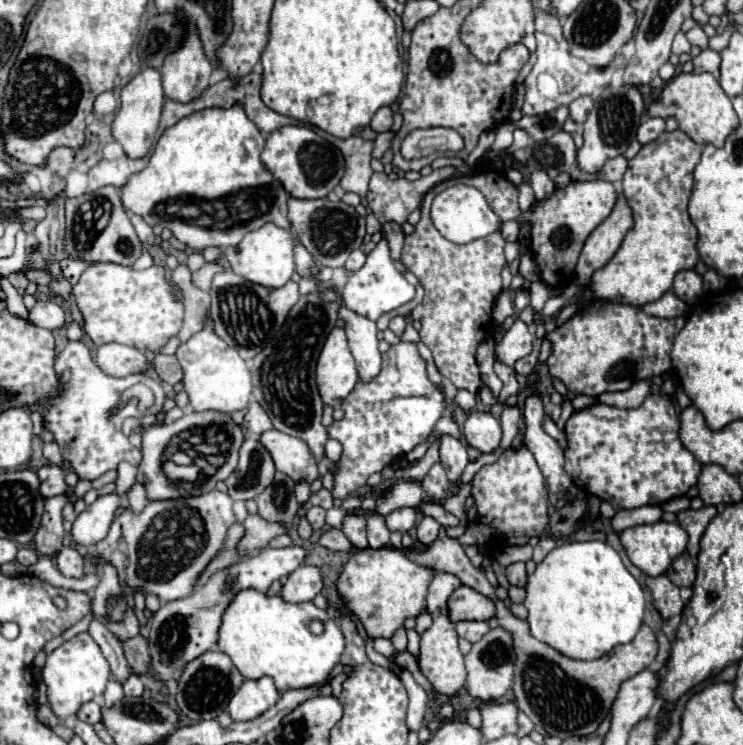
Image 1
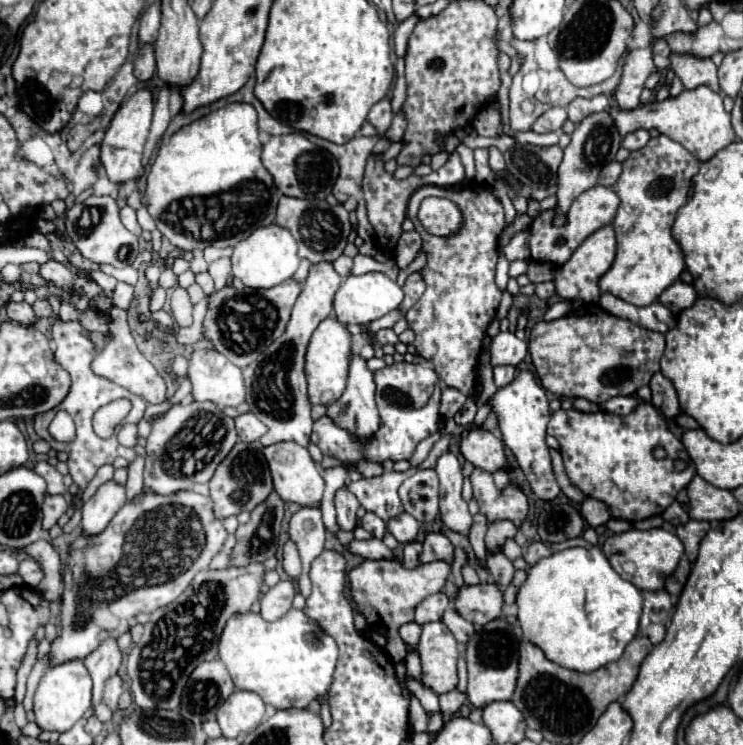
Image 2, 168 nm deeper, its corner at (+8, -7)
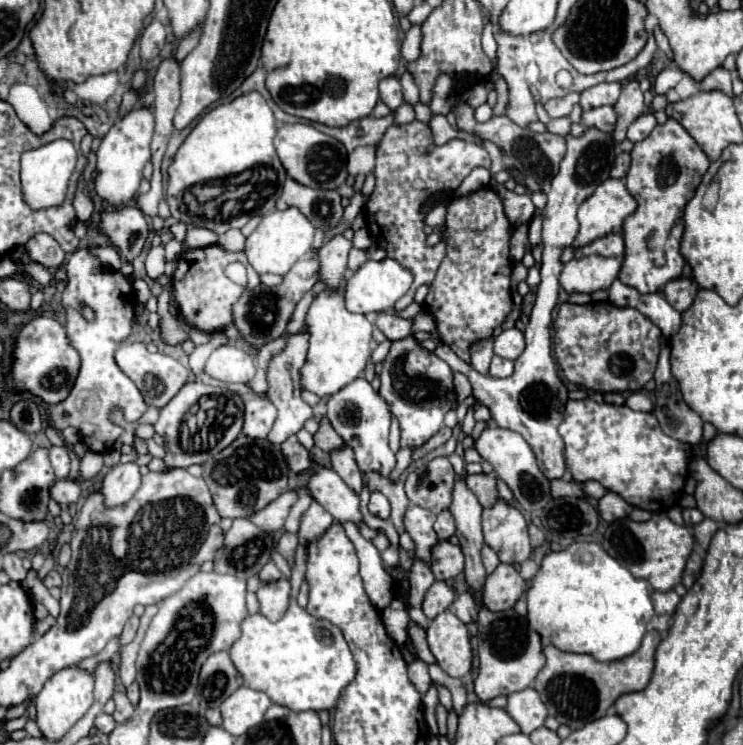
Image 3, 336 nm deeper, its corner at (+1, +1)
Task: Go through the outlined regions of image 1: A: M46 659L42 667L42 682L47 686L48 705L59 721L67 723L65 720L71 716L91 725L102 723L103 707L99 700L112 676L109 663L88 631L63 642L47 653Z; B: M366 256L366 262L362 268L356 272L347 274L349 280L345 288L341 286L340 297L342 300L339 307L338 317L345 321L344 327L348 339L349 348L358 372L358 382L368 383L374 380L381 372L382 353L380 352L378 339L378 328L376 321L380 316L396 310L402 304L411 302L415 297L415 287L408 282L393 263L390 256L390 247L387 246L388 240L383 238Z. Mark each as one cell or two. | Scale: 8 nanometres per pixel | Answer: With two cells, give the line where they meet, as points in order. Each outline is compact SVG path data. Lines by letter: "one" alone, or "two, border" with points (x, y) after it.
A: two, border (98, 700), (87, 701), (76, 712), (75, 718)
B: two, border (341, 306), (348, 307), (360, 315), (375, 321)

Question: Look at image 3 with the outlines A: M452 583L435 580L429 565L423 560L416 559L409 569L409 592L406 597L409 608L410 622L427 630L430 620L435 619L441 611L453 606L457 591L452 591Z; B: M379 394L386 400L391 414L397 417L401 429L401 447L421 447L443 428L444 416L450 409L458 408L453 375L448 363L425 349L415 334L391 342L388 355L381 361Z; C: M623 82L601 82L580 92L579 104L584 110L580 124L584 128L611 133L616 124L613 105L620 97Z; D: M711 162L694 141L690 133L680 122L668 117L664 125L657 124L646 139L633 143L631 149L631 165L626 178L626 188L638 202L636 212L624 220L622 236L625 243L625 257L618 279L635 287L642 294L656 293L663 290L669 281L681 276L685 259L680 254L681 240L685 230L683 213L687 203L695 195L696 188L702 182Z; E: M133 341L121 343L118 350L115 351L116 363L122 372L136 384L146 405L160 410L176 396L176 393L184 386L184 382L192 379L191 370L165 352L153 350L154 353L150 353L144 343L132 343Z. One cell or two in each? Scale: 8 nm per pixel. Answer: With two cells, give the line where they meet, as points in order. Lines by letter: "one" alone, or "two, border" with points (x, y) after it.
A: two, border (435, 580), (427, 589), (421, 604), (421, 609), (429, 620)
B: one
C: two, border (612, 106), (595, 106), (584, 111)
D: one
E: one

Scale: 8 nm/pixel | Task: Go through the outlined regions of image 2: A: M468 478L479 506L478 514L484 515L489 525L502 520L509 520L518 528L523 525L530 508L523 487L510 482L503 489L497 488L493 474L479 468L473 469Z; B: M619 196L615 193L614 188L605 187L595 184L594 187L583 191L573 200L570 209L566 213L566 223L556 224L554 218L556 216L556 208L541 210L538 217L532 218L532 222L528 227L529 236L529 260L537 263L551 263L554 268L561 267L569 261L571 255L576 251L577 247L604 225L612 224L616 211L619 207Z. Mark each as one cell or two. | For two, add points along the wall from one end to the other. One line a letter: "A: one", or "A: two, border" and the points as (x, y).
A: one
B: one

